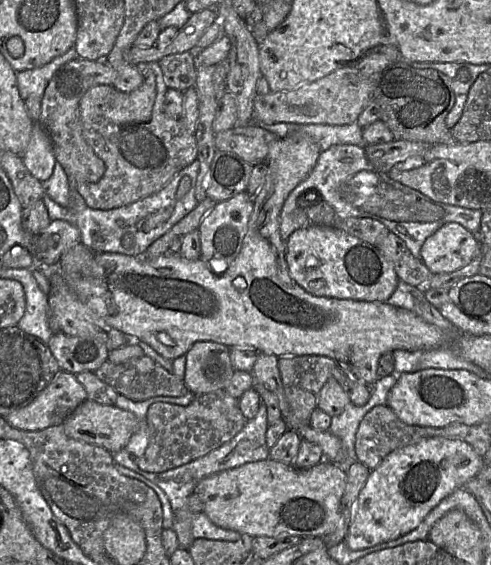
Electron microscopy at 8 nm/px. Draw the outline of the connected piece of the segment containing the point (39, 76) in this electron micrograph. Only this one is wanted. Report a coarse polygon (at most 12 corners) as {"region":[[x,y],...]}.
{"region":[[72,47],[42,67],[16,72],[22,100],[41,101],[63,64],[77,59]]}

